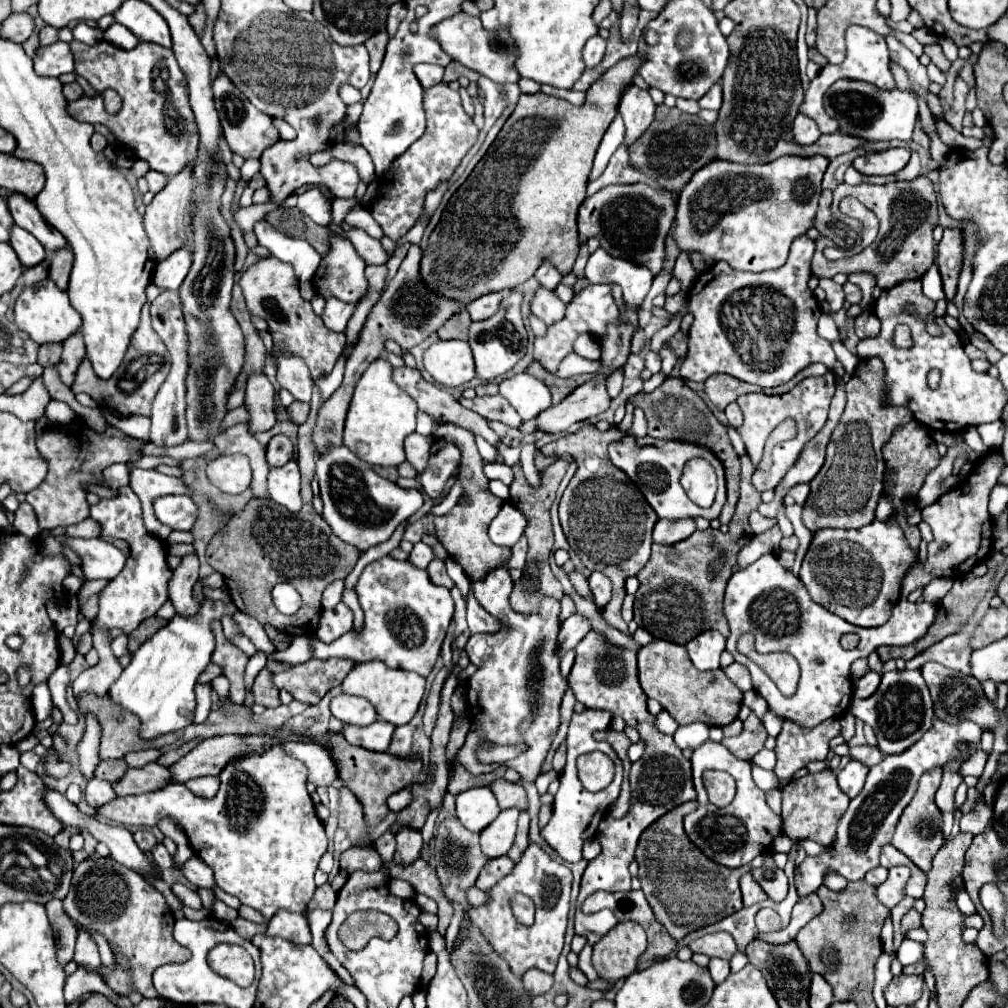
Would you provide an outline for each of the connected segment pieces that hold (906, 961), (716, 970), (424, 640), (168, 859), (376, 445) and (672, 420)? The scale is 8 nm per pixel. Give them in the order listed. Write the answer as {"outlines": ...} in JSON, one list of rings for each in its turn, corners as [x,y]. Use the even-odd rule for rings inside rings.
{"outlines":[[[[905,939],[897,951],[897,959],[901,961],[901,965],[911,965],[911,963],[917,963],[923,959],[923,943],[917,943],[917,941],[911,941],[911,939]]],[[[711,959],[709,961],[709,973],[711,973],[715,983],[723,983],[727,979],[727,975],[731,973],[729,971],[729,961],[725,961],[725,959]]],[[[389,555],[369,563],[355,587],[361,609],[365,613],[365,627],[361,633],[345,633],[331,645],[325,645],[311,635],[311,659],[349,657],[355,661],[383,661],[387,667],[415,671],[427,677],[439,657],[447,627],[453,617],[453,597],[447,587],[431,583],[425,569],[417,569],[409,561],[397,561]]],[[[159,843],[159,845],[151,851],[151,857],[153,857],[153,861],[155,861],[161,869],[173,869],[173,857],[169,855],[169,851],[165,849],[163,843]]],[[[375,359],[367,371],[361,375],[355,395],[345,421],[343,443],[349,447],[359,459],[369,465],[381,467],[399,467],[405,461],[403,441],[409,433],[415,431],[417,423],[417,403],[415,399],[399,389],[393,379],[393,367],[387,359]]],[[[667,377],[653,393],[639,393],[635,397],[629,399],[635,407],[641,407],[645,411],[647,423],[649,423],[649,431],[647,435],[653,439],[675,439],[675,441],[687,441],[687,443],[695,443],[695,445],[703,445],[709,451],[715,453],[715,457],[723,463],[725,469],[725,479],[727,479],[727,503],[719,515],[721,523],[729,523],[733,513],[735,513],[735,505],[739,499],[739,455],[735,453],[727,429],[715,419],[715,415],[709,411],[707,403],[685,385],[683,379],[677,377]]]]}

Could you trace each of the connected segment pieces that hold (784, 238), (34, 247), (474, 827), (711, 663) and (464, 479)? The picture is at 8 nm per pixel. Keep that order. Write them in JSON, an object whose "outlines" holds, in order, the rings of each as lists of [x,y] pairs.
{"outlines":[[[[823,155],[813,157],[779,157],[765,165],[737,165],[729,161],[711,161],[701,167],[691,181],[683,187],[677,205],[677,219],[673,229],[673,241],[683,253],[699,253],[707,267],[717,261],[727,261],[739,271],[769,271],[785,265],[789,247],[795,237],[805,235],[815,225],[817,201],[821,195],[821,179],[829,165]]],[[[13,227],[11,247],[19,255],[19,261],[23,263],[23,267],[35,267],[47,257],[41,243],[29,231],[25,231],[21,227]]],[[[489,787],[469,789],[457,795],[455,799],[457,799],[457,819],[463,823],[465,829],[473,833],[481,833],[501,813],[497,799]]],[[[703,631],[689,643],[685,643],[691,663],[699,671],[711,671],[719,667],[719,657],[725,651],[725,637],[719,631]]],[[[447,423],[447,425],[439,425],[439,429],[435,431],[435,437],[445,439],[445,441],[451,441],[451,443],[455,443],[459,447],[459,451],[461,451],[461,467],[463,467],[461,473],[459,473],[459,481],[463,485],[461,497],[469,499],[467,505],[457,503],[447,515],[433,519],[435,535],[443,543],[443,547],[449,551],[451,559],[457,561],[463,567],[465,575],[471,581],[481,581],[481,579],[485,579],[485,575],[491,569],[505,565],[509,561],[509,557],[511,557],[511,549],[493,545],[491,539],[489,539],[489,535],[487,535],[487,529],[489,529],[491,521],[497,517],[497,513],[503,507],[503,499],[495,497],[489,491],[489,479],[485,479],[483,459],[477,453],[475,437],[473,437],[471,431],[465,431],[463,427],[457,427],[457,425],[449,425]]]]}

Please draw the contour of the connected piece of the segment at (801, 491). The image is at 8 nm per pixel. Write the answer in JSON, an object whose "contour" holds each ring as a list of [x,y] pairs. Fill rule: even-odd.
{"contour":[[[797,483],[795,487],[789,489],[789,495],[795,499],[797,505],[803,505],[805,499],[807,499],[807,495],[809,495],[809,485],[807,483]]]}

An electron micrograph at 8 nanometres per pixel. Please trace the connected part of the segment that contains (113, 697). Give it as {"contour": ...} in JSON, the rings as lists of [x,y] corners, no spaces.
{"contour":[[[205,601],[201,605],[199,615],[185,619],[175,615],[167,627],[159,629],[153,637],[149,637],[137,653],[133,653],[131,663],[123,669],[121,677],[109,689],[111,705],[119,705],[122,709],[139,717],[139,737],[143,741],[157,739],[167,733],[175,733],[193,723],[195,713],[195,683],[201,671],[209,665],[209,657],[213,653],[213,633],[209,623],[213,619],[221,619],[225,613],[233,615],[237,607],[233,603],[225,605],[221,601]]]}

